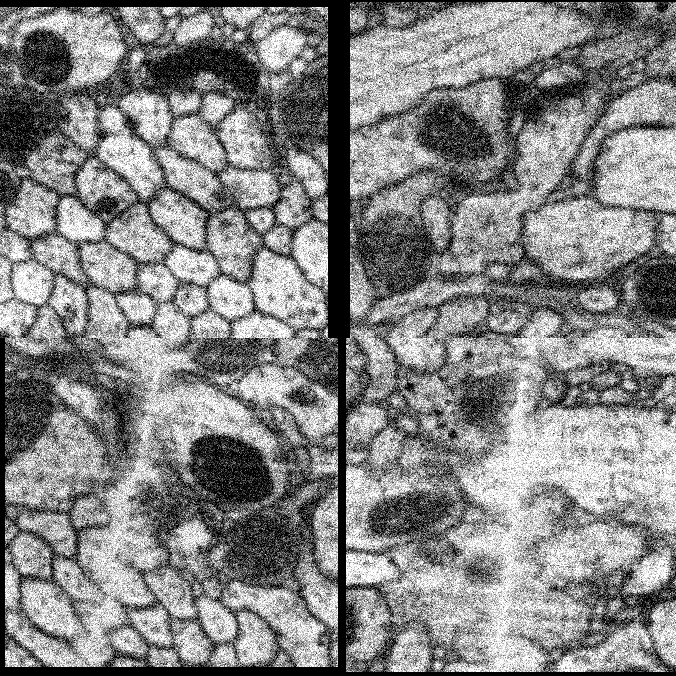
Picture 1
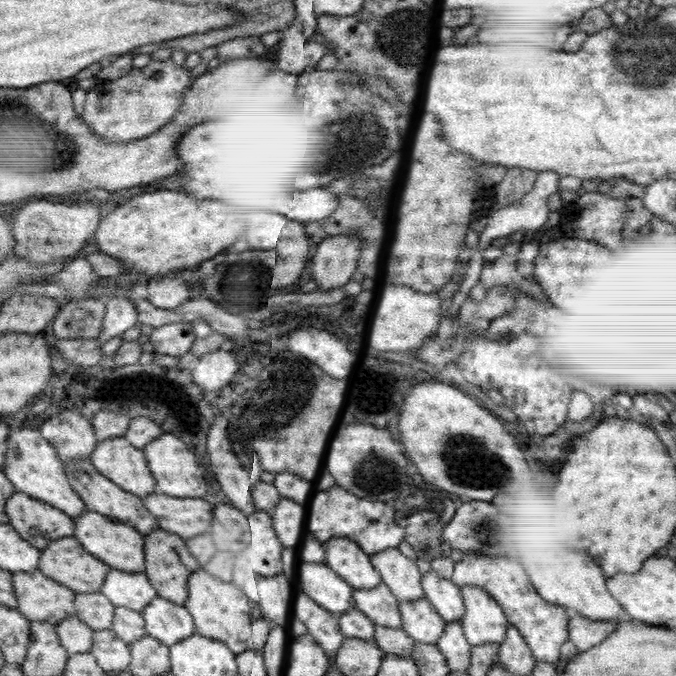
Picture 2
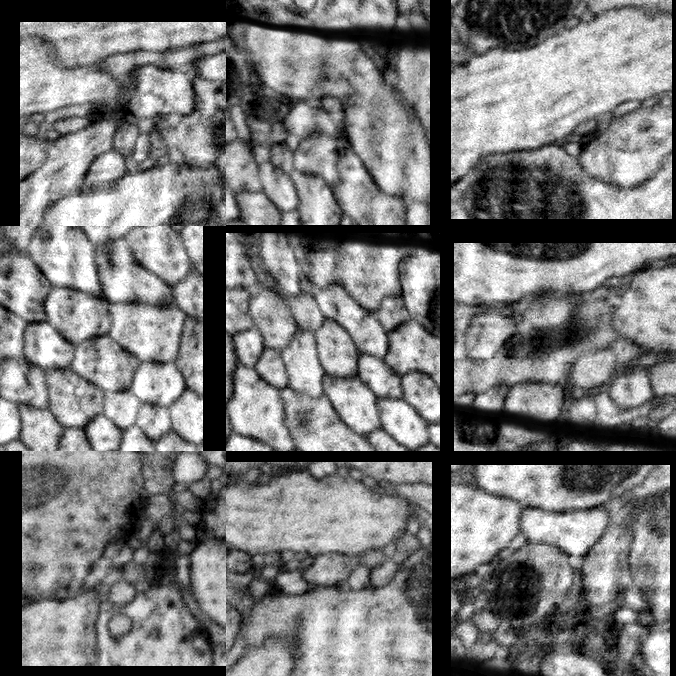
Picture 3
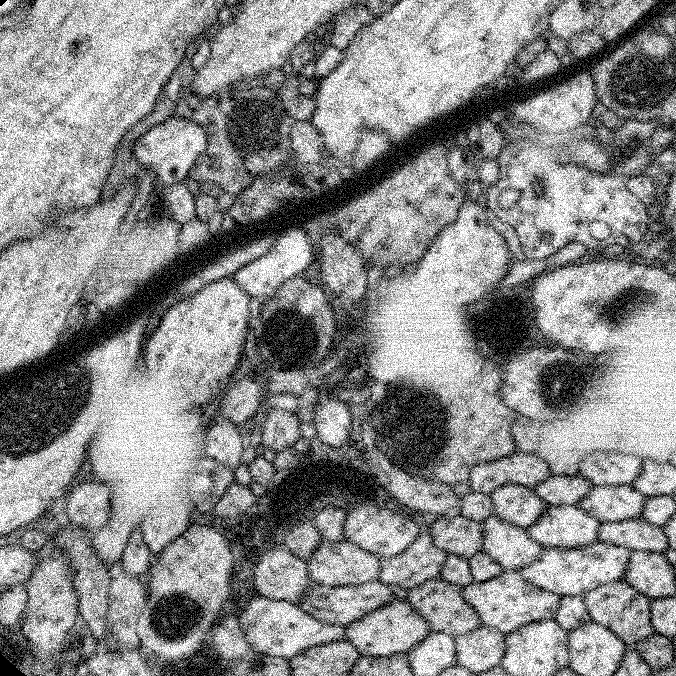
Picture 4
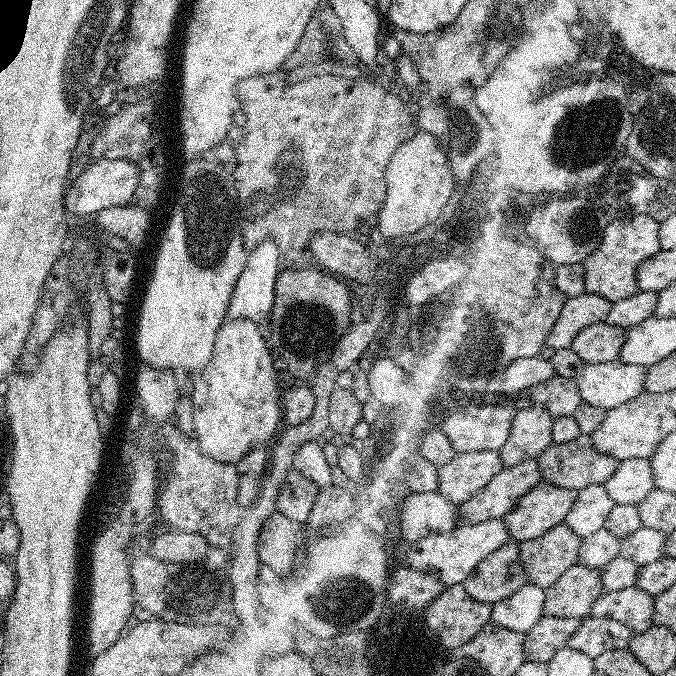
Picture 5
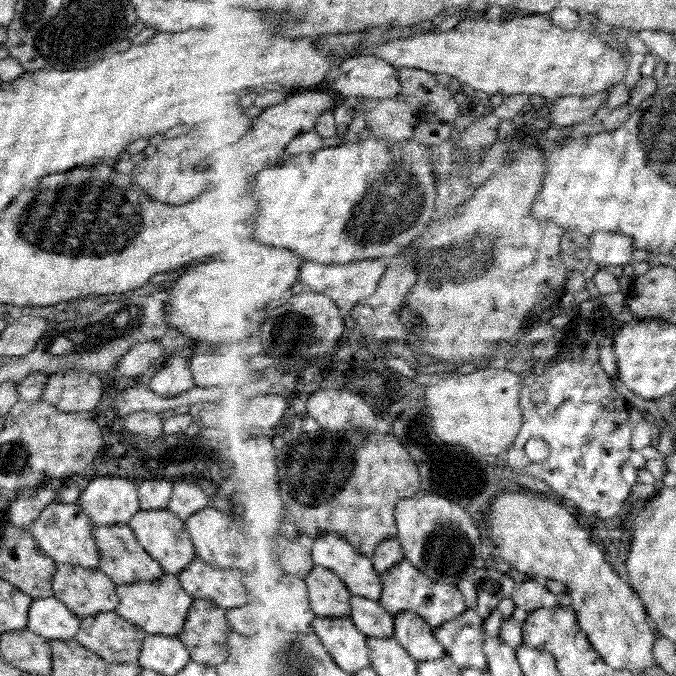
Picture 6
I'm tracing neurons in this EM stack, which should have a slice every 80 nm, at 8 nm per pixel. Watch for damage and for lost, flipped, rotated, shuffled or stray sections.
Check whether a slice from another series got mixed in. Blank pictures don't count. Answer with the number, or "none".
none

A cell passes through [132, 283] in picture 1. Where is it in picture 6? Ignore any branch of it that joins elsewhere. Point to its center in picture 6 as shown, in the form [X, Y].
[77, 669]

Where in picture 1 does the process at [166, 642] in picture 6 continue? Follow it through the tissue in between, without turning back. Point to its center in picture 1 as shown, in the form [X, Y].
[197, 267]

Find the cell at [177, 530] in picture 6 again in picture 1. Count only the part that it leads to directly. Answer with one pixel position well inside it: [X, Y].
[193, 137]

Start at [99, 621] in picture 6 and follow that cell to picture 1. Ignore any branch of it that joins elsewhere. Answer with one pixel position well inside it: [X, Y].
[135, 232]

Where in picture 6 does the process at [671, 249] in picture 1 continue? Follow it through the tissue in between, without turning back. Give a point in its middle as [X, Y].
[350, 284]

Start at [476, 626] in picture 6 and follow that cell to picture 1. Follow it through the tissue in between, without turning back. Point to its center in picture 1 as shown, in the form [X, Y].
[170, 587]

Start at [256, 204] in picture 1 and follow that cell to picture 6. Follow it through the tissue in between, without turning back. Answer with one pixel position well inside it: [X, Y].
[207, 582]

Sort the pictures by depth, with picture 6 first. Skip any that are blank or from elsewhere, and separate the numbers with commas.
6, 3, 4, 2, 5, 1

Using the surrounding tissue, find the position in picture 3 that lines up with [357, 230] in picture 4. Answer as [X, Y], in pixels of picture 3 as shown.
[637, 562]

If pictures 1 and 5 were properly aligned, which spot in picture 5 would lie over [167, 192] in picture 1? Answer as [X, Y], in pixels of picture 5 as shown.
[515, 516]

